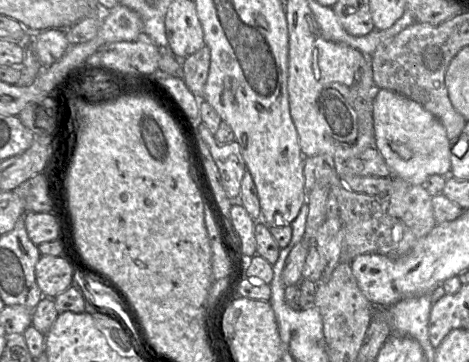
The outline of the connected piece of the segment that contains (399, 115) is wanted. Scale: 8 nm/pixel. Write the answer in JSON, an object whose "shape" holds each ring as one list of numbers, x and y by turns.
{"shape":[[379,89,373,101,374,146,393,176,422,185,434,174,450,175,450,141,441,122,418,102,389,89]]}

